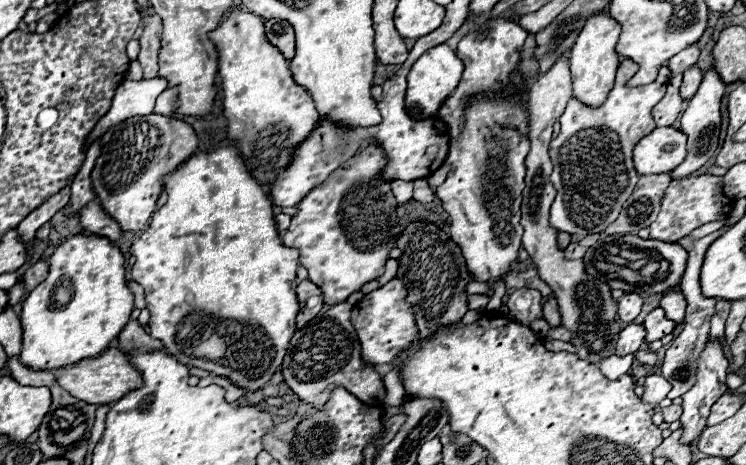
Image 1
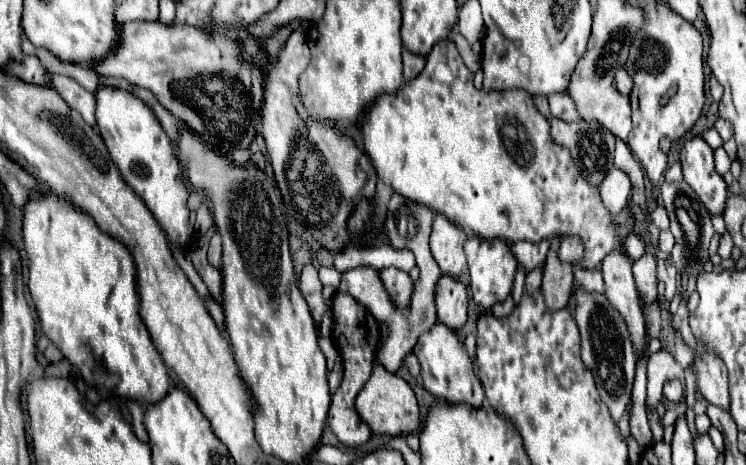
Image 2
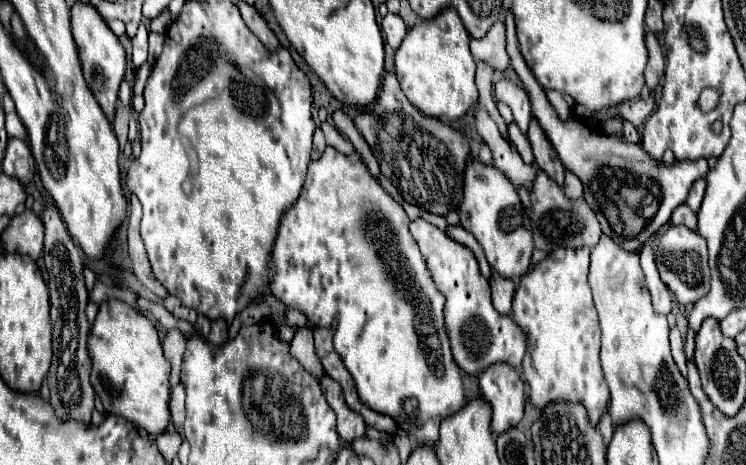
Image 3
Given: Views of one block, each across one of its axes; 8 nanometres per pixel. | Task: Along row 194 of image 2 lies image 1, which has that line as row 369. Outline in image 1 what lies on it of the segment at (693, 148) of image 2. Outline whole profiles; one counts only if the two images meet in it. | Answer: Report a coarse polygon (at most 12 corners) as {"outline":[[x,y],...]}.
{"outline":[[710,340],[682,396],[680,442],[692,444],[724,392],[728,358]]}

